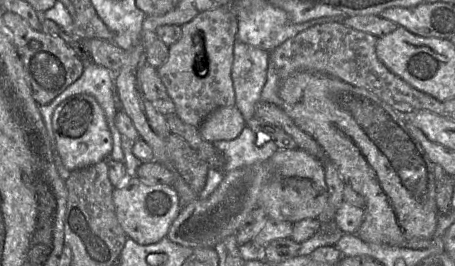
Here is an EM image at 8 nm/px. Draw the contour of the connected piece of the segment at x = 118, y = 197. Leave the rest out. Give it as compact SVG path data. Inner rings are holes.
M129 177L122 186L114 188L113 203L118 222L127 237L141 245L155 244L166 237L183 206L173 186L148 184L137 177Z

